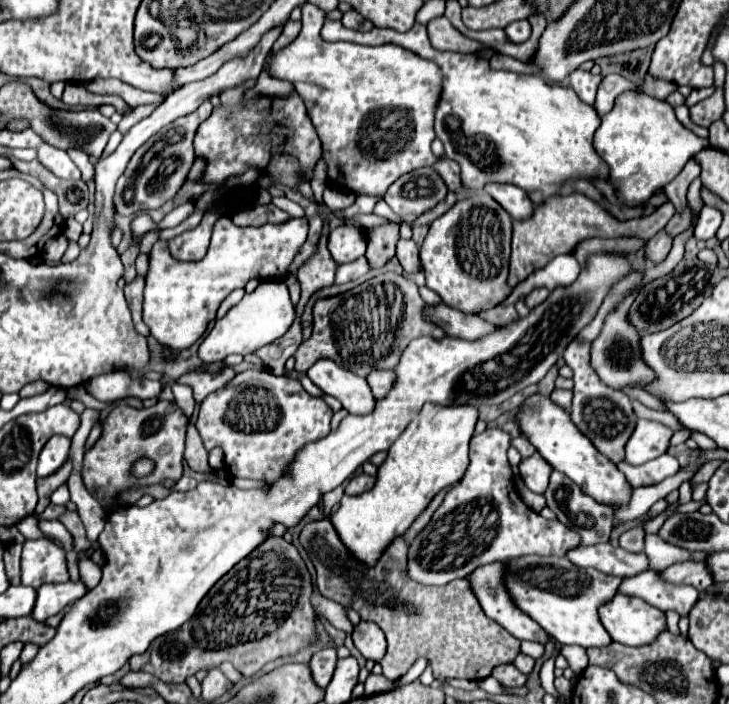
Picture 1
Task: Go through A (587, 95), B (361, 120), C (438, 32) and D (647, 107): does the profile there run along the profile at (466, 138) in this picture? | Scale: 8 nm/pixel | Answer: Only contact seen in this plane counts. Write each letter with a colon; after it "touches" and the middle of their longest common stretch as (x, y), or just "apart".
A: touches (579, 97)
B: touches (404, 49)
C: touches (445, 50)
D: touches (597, 152)

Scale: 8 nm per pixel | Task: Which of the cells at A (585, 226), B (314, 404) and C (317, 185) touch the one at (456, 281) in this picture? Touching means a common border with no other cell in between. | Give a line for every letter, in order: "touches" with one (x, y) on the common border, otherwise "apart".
A: touches (510, 256)
B: apart
C: apart

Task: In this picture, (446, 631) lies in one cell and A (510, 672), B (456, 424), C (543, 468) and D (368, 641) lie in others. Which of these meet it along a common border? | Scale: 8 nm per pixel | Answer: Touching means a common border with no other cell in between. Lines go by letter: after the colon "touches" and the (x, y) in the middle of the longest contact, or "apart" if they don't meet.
A: touches (500, 664)
B: touches (349, 551)
C: apart
D: touches (383, 634)

